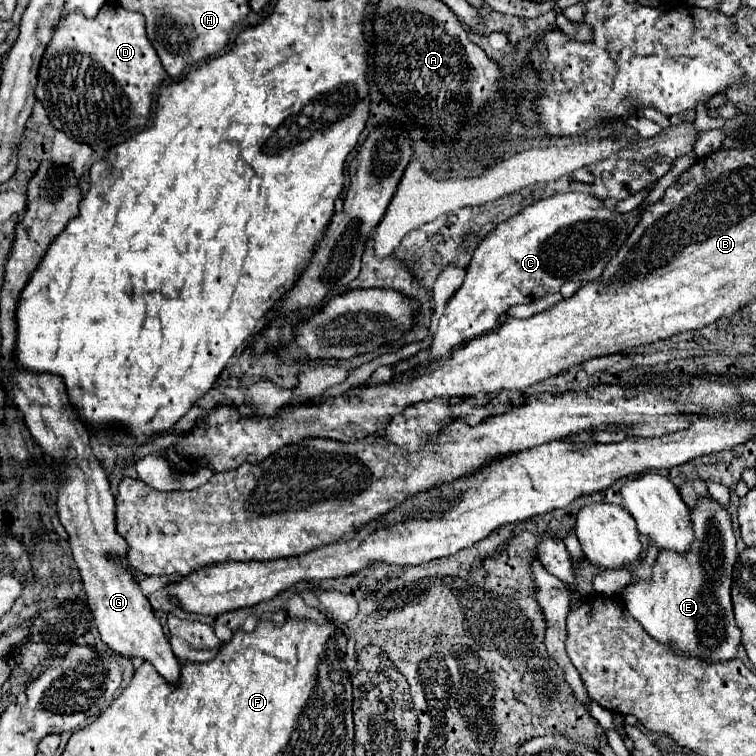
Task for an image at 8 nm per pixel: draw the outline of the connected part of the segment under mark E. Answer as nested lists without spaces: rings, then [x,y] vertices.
[[[700,498],[690,516],[696,534],[690,554],[658,554],[652,570],[652,584],[628,586],[622,592],[622,598],[630,616],[634,616],[660,644],[666,644],[684,656],[706,662],[732,660],[742,638],[740,628],[734,622],[730,602],[732,570],[738,556],[730,512],[712,498]]]

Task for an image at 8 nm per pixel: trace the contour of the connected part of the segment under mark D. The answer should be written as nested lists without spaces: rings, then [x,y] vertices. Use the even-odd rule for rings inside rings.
[[[106,2],[94,18],[86,18],[78,10],[62,12],[40,62],[36,98],[46,108],[56,130],[66,132],[72,140],[84,142],[94,150],[106,150],[148,124],[152,112],[152,92],[158,90],[162,80],[164,68],[146,38],[144,16],[122,10],[118,2]]]

